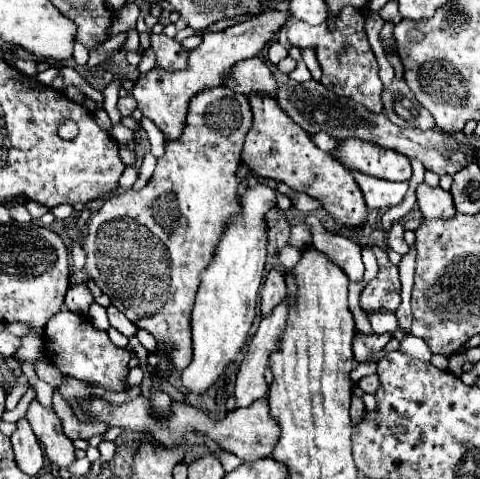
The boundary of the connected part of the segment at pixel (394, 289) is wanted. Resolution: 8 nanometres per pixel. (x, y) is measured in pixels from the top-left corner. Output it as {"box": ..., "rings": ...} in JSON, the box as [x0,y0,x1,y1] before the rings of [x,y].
{"box":[360,246,400,312],"rings":[[[374,246],[372,248],[380,266],[378,276],[362,290],[360,294],[360,306],[364,310],[378,310],[386,308],[394,312],[400,304],[400,280],[398,280],[398,268],[388,260],[388,254],[384,248]]]}

